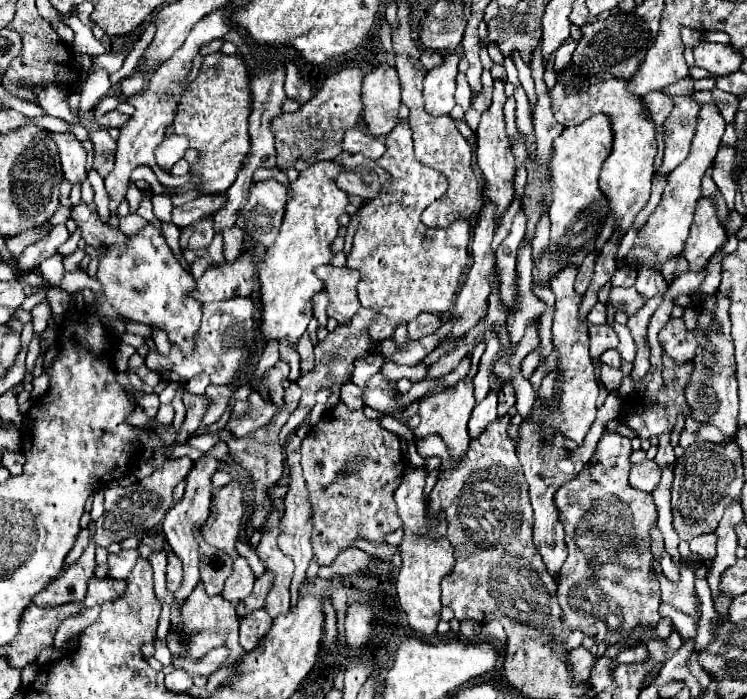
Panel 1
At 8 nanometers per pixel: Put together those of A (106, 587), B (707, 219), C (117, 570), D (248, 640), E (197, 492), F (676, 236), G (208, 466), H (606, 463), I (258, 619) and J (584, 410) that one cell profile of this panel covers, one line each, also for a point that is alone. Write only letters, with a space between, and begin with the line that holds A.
A
B
C
D I
E G
F
H
J

